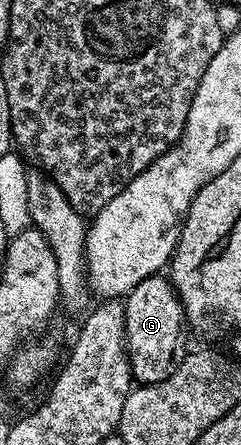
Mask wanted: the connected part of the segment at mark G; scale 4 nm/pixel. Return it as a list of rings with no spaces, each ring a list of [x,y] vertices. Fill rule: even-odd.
[[[157,275],[142,279],[123,298],[124,303],[124,348],[132,376],[140,385],[162,383],[182,363],[186,356],[184,329],[186,318],[180,299],[167,276]]]

